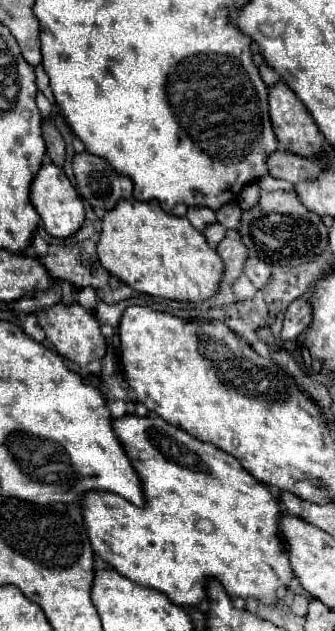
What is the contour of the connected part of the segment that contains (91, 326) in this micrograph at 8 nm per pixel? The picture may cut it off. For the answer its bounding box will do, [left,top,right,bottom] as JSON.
[36,303,106,367]

